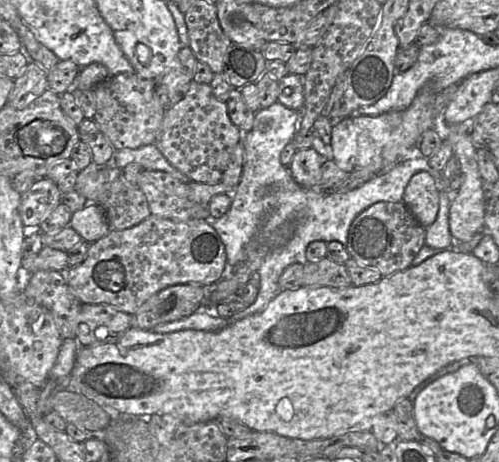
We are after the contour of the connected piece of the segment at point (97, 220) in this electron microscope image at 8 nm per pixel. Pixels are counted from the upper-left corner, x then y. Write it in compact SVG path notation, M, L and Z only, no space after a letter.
M88 203L73 212L70 226L88 243L105 237L111 231L106 212L98 203Z

